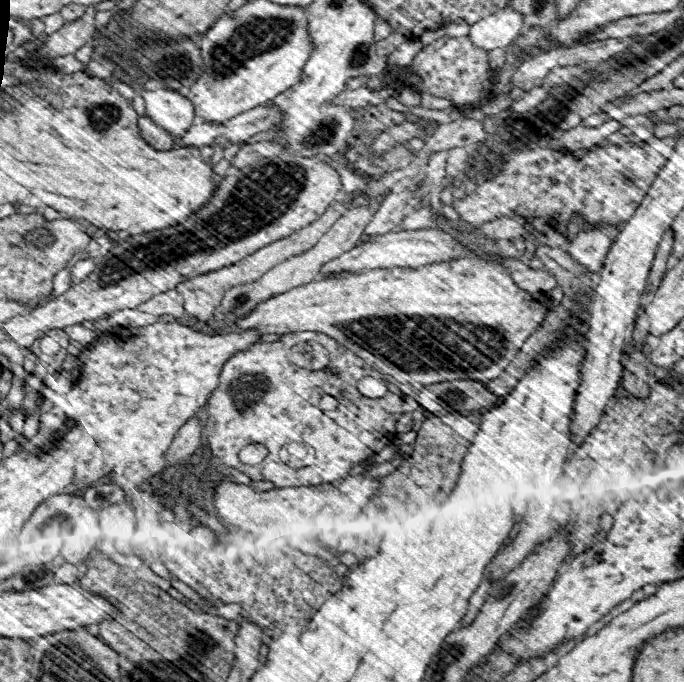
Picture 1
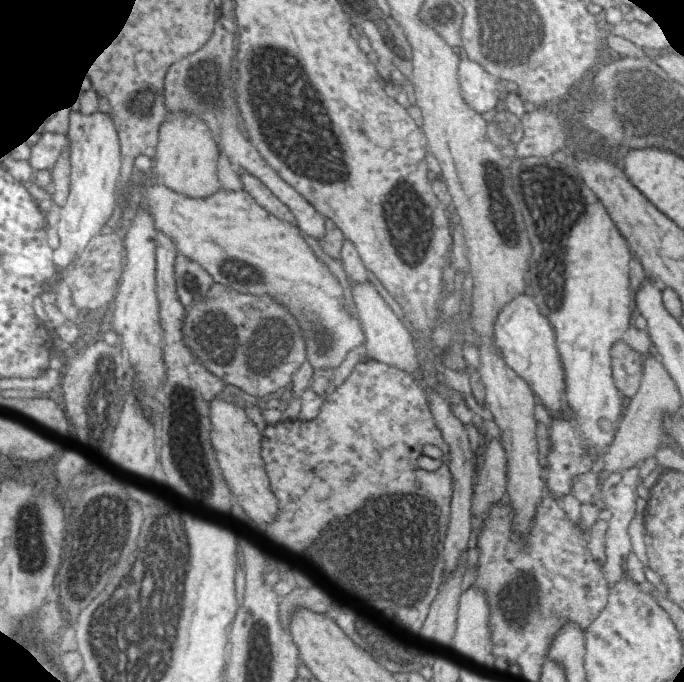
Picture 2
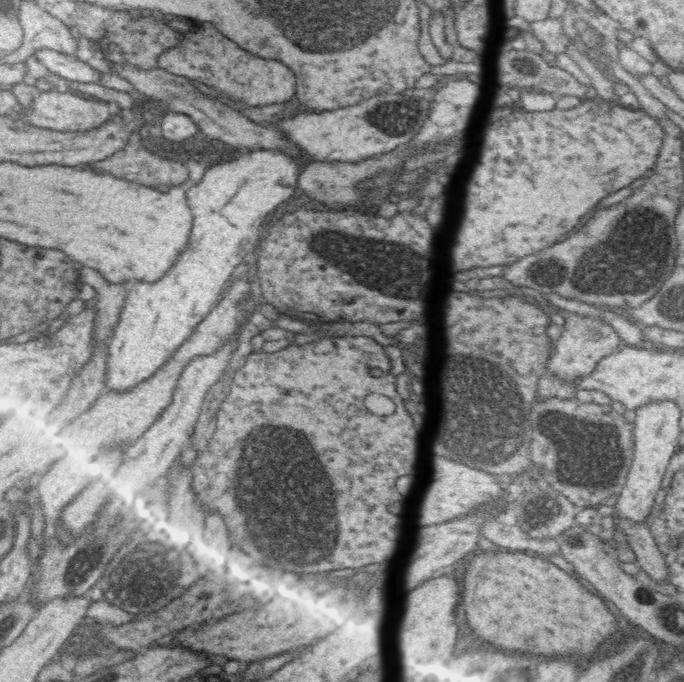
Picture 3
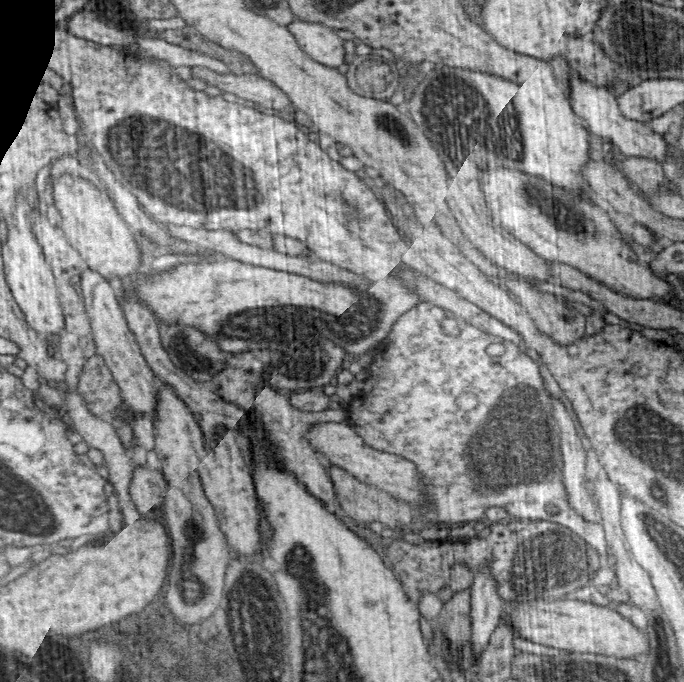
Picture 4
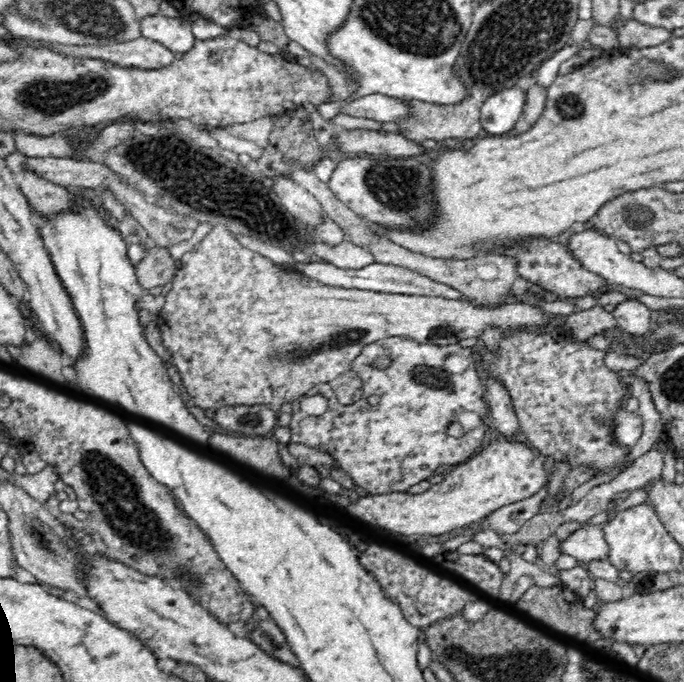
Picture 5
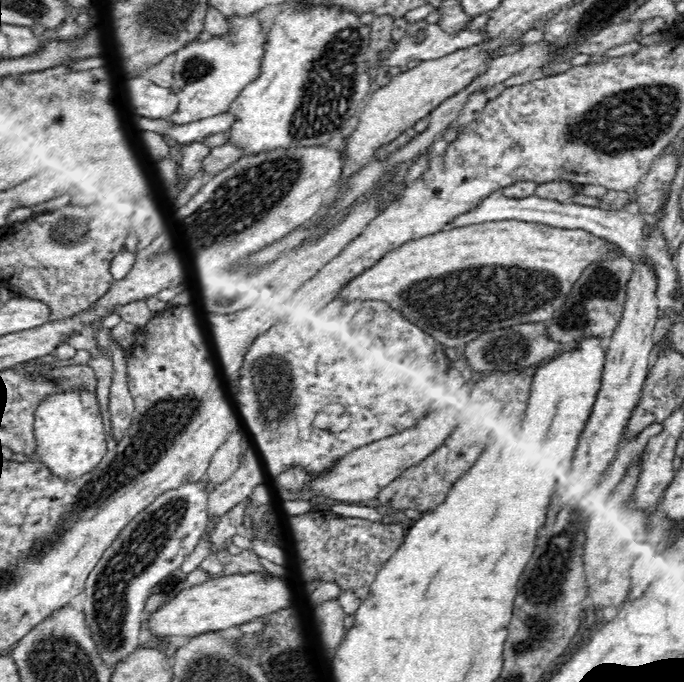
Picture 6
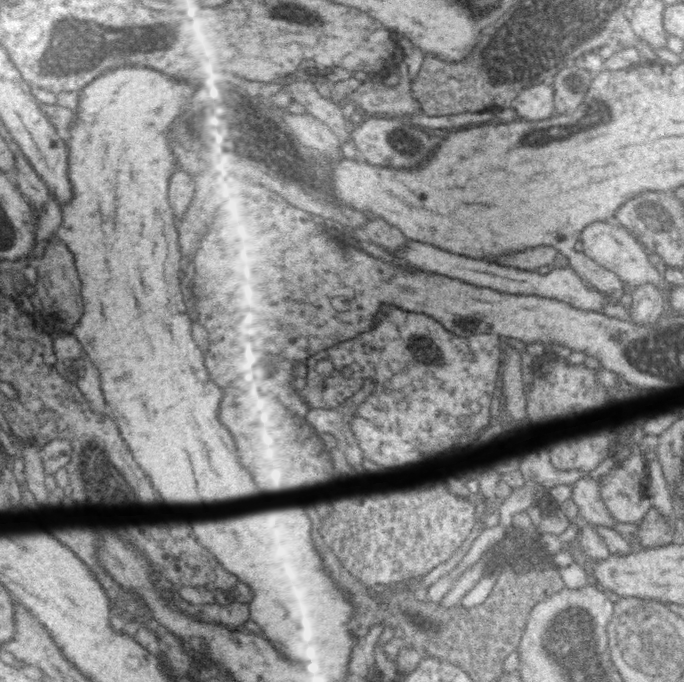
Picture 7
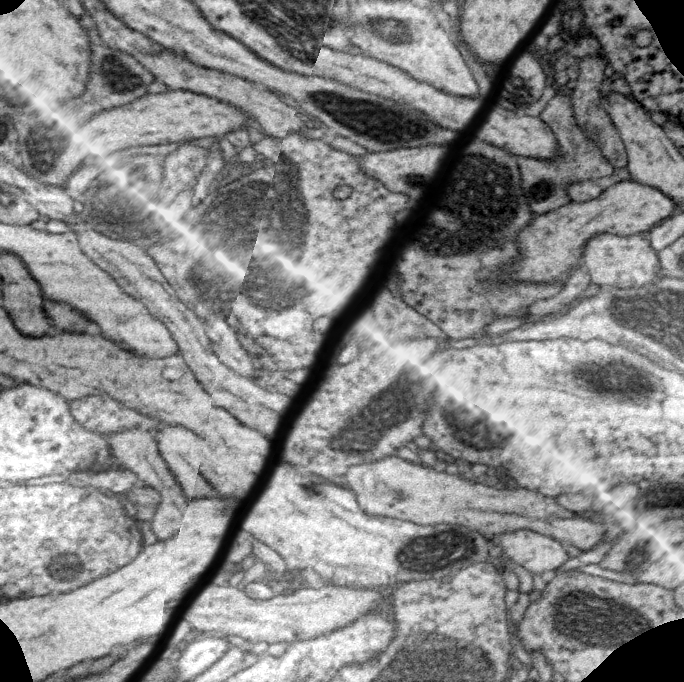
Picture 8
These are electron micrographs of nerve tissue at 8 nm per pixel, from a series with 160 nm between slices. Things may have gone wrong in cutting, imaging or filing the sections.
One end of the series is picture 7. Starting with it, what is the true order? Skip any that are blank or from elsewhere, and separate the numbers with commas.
7, 5, 1, 6, 4, 2, 8, 3

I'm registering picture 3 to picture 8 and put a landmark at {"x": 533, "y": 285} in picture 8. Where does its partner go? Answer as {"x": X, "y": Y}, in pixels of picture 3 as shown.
{"x": 502, "y": 321}

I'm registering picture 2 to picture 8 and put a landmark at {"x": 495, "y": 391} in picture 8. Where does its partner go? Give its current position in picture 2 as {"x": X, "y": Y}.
{"x": 367, "y": 200}

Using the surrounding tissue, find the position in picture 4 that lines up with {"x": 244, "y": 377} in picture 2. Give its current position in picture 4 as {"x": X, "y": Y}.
{"x": 295, "y": 381}

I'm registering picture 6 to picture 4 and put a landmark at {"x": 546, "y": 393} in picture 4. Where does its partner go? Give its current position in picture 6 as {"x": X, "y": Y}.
{"x": 247, "y": 375}

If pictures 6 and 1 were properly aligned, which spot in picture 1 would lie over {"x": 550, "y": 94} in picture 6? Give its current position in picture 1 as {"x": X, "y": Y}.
{"x": 534, "y": 151}

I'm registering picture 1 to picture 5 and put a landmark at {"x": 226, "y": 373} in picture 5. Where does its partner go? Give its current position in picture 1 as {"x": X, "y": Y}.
{"x": 464, "y": 351}

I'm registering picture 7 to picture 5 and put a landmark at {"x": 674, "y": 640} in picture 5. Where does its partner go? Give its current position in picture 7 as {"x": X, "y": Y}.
{"x": 650, "y": 606}

